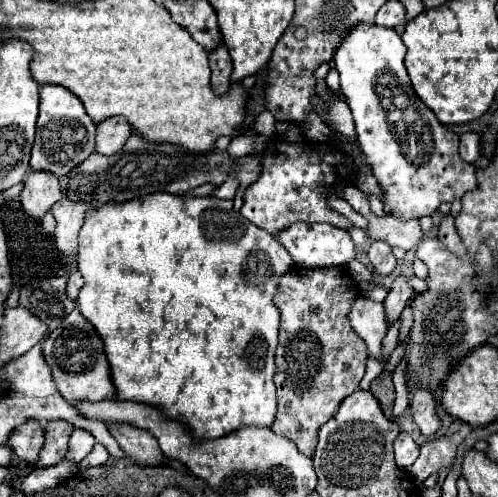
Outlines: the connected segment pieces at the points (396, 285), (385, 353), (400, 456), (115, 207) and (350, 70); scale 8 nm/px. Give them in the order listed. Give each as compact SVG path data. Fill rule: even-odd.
M399 276L393 280L391 290L387 294L387 298L383 300L385 312L387 312L387 322L393 324L395 320L399 320L399 314L403 312L403 308L409 304L409 300L413 298L413 288L407 284L407 278Z
M395 322L395 324L387 330L387 334L385 334L385 338L383 338L381 356L377 358L379 362L385 362L385 360L391 356L391 352L395 350L395 346L397 346L397 334L399 334L399 322Z
M401 432L395 438L393 448L395 448L395 462L399 468L409 468L419 456L419 446L413 442L413 438L407 432Z
M155 192L141 200L129 200L121 204L105 204L103 208L93 210L79 232L79 266L77 270L85 278L85 286L81 288L77 302L79 312L95 326L99 332L107 360L111 364L111 380L115 380L117 400L135 400L141 404L151 404L163 410L167 420L181 422L195 432L195 440L199 438L219 438L241 426L271 426L277 412L277 396L275 396L275 348L277 348L277 330L279 330L279 310L273 306L273 294L277 290L279 278L293 266L291 256L285 248L271 236L269 232L257 228L247 222L239 212L231 208L229 202L221 202L217 198L183 198L173 194Z
M369 24L355 26L335 50L341 94L353 114L359 148L383 190L383 210L399 220L409 220L431 216L441 202L461 200L465 192L475 190L477 168L459 158L459 136L439 124L437 116L415 96L403 58L401 36L393 28ZM419 160L427 162L415 165ZM413 180L419 182L417 190L409 188Z

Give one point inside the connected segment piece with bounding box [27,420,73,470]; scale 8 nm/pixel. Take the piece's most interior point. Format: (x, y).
(58, 432)

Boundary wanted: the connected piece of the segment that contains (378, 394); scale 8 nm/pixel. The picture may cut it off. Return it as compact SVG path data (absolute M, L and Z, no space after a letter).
M389 374L377 376L371 384L371 394L379 400L379 406L381 406L383 414L387 418L391 418L391 410L393 410L393 402L395 402L395 388L393 388L391 376Z

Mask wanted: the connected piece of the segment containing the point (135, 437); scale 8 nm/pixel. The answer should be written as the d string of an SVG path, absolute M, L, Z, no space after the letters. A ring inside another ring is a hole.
M107 424L107 428L119 446L127 452L129 460L143 466L157 466L159 460L163 460L159 442L143 428L135 428L131 424Z

